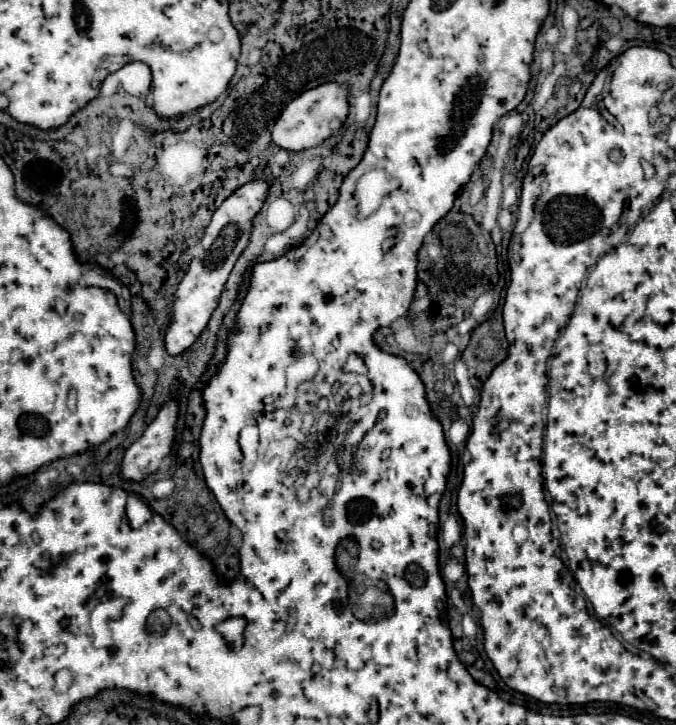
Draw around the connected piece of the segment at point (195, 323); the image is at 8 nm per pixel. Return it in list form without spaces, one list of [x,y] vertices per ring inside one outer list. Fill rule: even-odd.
[[[252,181],[252,183],[246,183],[240,189],[236,189],[214,211],[212,221],[206,227],[204,237],[200,241],[202,251],[198,251],[198,255],[190,261],[188,271],[186,271],[184,279],[178,283],[176,293],[174,293],[172,319],[170,319],[170,323],[166,327],[166,335],[164,335],[164,345],[166,345],[168,355],[180,355],[182,351],[186,351],[200,337],[202,329],[208,325],[208,319],[218,305],[224,283],[226,283],[236,259],[240,257],[240,253],[244,251],[244,247],[248,243],[248,237],[250,237],[248,227],[252,225],[254,215],[260,211],[266,195],[268,195],[268,183]]]

